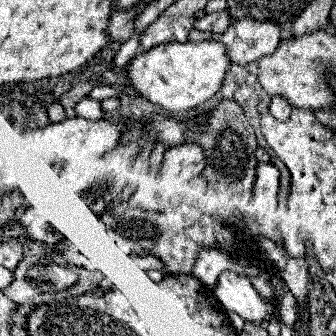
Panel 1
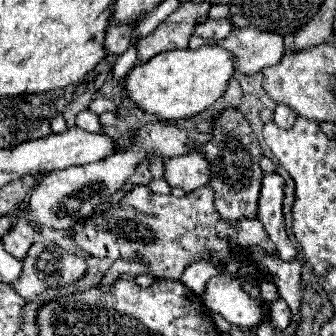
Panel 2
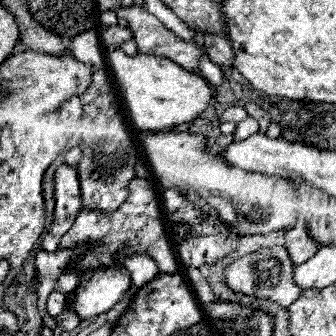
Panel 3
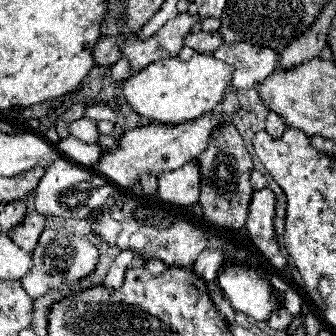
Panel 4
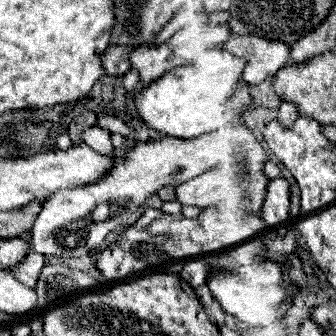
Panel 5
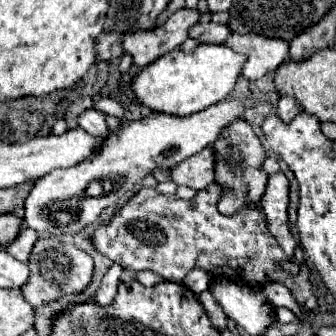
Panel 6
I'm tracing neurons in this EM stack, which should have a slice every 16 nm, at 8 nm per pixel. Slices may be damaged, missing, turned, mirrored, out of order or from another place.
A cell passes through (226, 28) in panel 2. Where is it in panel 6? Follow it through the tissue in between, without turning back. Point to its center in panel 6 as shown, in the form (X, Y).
(210, 33)

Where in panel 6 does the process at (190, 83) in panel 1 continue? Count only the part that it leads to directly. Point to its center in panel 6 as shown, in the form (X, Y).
(181, 83)

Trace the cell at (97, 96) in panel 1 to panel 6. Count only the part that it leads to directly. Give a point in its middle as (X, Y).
(109, 106)

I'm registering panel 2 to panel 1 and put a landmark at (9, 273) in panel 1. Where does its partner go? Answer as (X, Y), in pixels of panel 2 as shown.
(17, 263)

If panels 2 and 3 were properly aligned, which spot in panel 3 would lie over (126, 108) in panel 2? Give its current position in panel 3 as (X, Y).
(211, 118)

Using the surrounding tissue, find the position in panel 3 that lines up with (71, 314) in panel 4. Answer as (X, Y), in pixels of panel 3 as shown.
(247, 329)

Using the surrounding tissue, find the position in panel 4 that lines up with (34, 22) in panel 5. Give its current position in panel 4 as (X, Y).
(20, 21)

